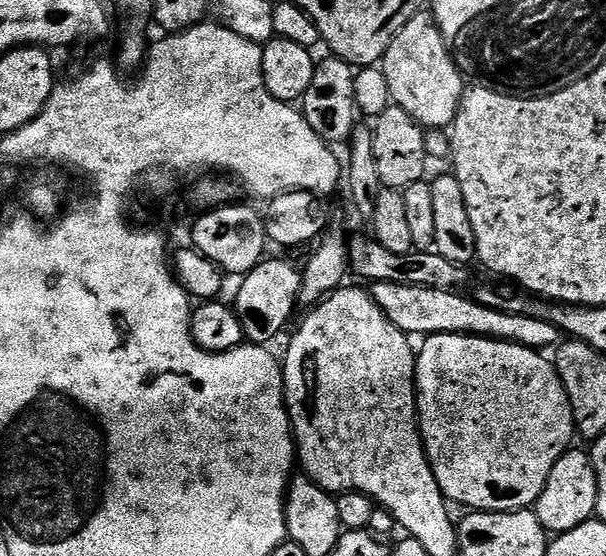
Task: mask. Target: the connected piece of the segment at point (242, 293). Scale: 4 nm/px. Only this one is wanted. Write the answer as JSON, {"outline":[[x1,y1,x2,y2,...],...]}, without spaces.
{"outline":[[264,258,248,275,242,276,239,292,233,298,233,306,242,323,246,342,271,345,282,333,299,303,299,290,303,284,303,272,287,259]]}

